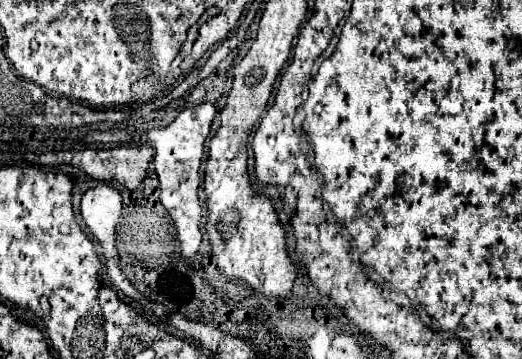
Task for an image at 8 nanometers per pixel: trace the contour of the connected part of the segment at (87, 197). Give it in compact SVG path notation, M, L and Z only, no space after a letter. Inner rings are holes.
M97 184L95 188L89 188L81 198L81 218L93 238L103 248L103 256L107 260L107 274L111 284L123 292L129 294L129 280L119 268L119 252L115 246L115 224L121 216L121 194L119 190Z

